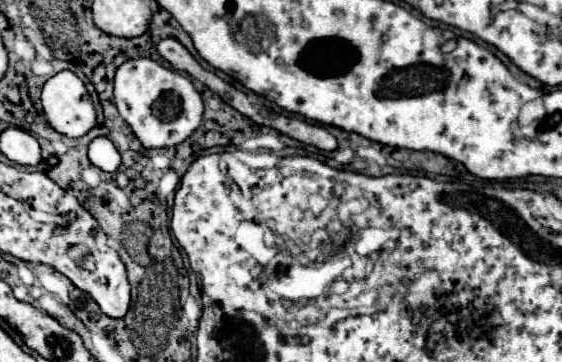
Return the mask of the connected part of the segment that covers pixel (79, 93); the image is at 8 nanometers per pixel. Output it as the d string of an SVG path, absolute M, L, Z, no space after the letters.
M62 70L44 84L42 106L44 106L44 116L46 116L48 124L56 132L70 136L70 138L84 136L96 124L96 112L94 112L94 104L90 100L90 94L88 94L84 82L72 70Z

